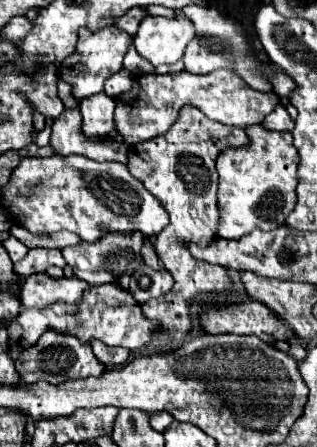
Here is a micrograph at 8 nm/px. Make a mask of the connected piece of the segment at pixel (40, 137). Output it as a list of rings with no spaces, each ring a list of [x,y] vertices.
[[[46,118],[45,128],[36,134],[35,143],[37,146],[44,147],[49,145],[51,136],[51,124],[53,124],[53,120],[53,118]]]

